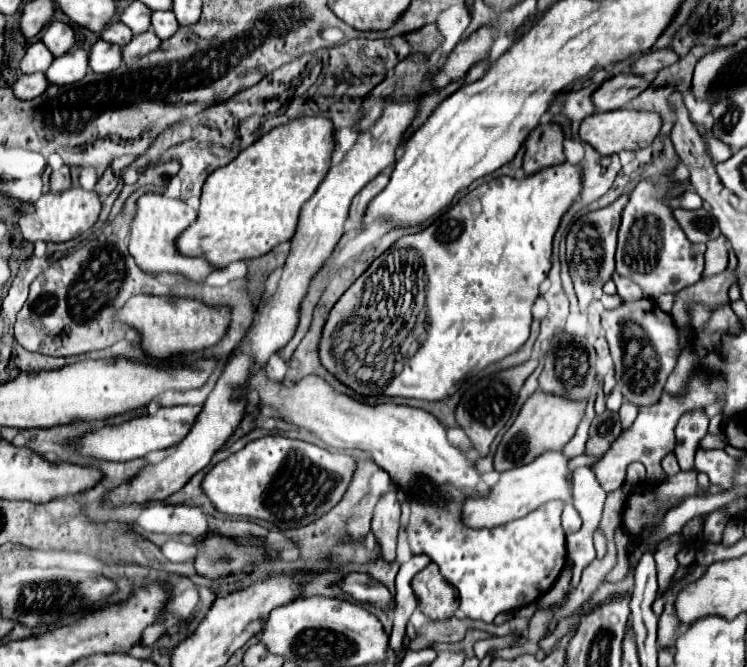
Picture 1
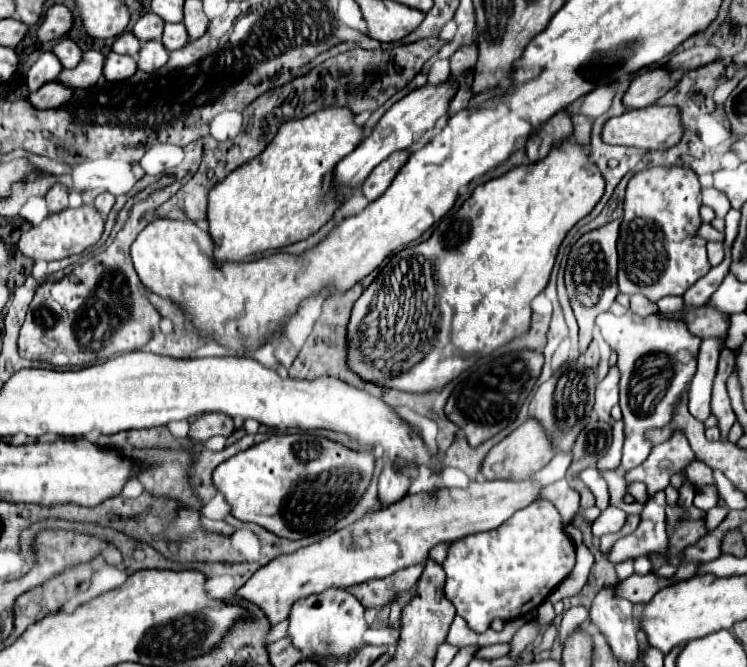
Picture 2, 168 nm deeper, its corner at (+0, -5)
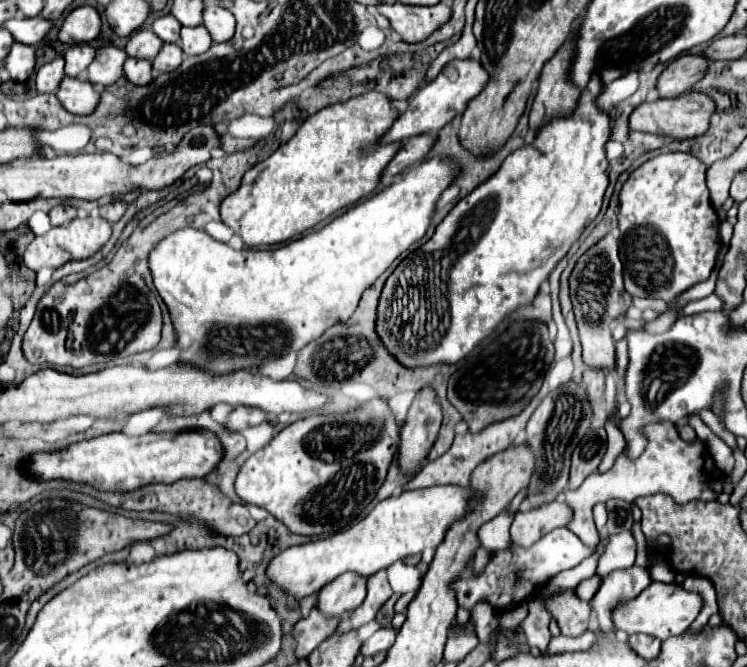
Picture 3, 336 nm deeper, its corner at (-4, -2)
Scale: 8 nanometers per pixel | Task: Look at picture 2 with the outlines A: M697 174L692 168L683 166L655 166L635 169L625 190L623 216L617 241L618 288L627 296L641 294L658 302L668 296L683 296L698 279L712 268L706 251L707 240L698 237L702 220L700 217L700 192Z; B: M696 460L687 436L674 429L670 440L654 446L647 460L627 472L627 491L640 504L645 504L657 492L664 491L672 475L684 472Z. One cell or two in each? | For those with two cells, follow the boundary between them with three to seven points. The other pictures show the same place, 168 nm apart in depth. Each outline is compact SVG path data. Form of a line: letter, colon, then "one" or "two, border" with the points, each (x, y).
A: one
B: two, border (628, 483), (632, 481), (641, 482), (645, 486), (648, 498)

